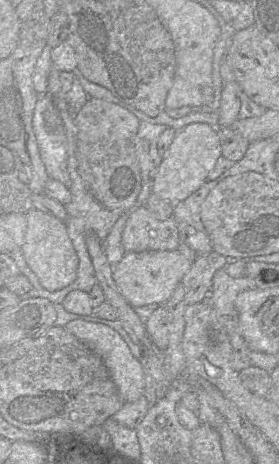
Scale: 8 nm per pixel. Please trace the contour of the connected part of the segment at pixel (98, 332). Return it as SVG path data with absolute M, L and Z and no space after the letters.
M80 319L68 322L64 328L101 358L124 402L134 402L144 395L145 372L142 362L133 356L129 346L117 331L101 323Z

